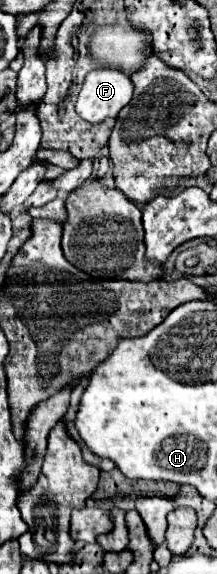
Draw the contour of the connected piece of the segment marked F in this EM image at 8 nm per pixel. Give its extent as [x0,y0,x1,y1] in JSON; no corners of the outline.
[77,70,133,124]

